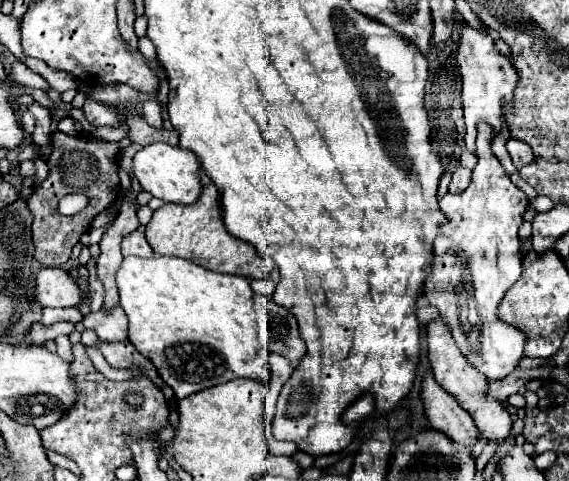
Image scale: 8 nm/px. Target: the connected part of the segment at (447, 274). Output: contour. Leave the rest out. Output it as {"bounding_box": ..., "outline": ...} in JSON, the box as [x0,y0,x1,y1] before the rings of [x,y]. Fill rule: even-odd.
{"bounding_box":[425,122,529,380],"outline":[[[485,122],[477,124],[477,144],[473,152],[477,164],[473,168],[471,184],[465,192],[439,200],[447,224],[441,226],[439,236],[433,242],[431,274],[425,280],[425,296],[451,326],[455,342],[467,360],[489,380],[501,380],[517,368],[525,346],[523,332],[499,322],[495,314],[503,294],[521,276],[523,252],[517,230],[523,224],[529,200],[525,192],[509,180],[509,174],[495,158],[491,150],[493,134],[493,126]]]}

